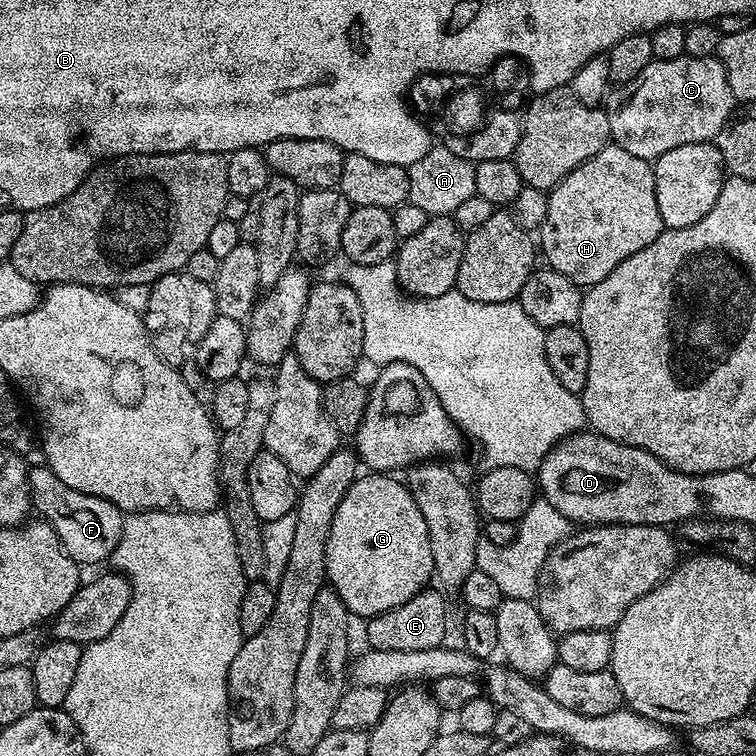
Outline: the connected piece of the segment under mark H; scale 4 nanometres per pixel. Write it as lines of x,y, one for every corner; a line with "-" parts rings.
609,142
594,158
582,162
566,178
562,178
555,188
548,192
546,218
538,229
538,248
546,259
547,267
558,274
570,278
578,286
591,286
602,282
618,262
638,254
658,234
665,229
662,214
658,214
658,194
656,193
656,170
649,161
630,154

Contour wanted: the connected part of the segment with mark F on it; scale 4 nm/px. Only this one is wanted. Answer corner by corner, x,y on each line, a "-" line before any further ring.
46,466
29,467
28,493
32,495
32,506
39,519
48,521
70,559
87,566
99,560
107,561
111,557
120,541
125,518
125,513
114,502
94,494
82,494
82,490
73,490

